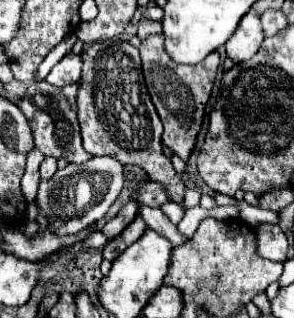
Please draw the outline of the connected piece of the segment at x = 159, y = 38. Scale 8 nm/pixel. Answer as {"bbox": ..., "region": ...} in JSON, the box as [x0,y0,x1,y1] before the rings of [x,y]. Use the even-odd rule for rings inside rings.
{"bbox":[141,34,219,162],"region":[[[151,34],[147,36],[141,46],[141,62],[143,62],[143,74],[145,74],[145,84],[149,88],[151,100],[159,112],[159,118],[163,122],[163,144],[177,154],[183,162],[189,160],[191,150],[195,148],[197,134],[203,124],[205,116],[205,106],[213,90],[215,74],[219,68],[219,52],[211,52],[203,62],[195,66],[179,66],[165,50],[163,46],[163,34]]]}

